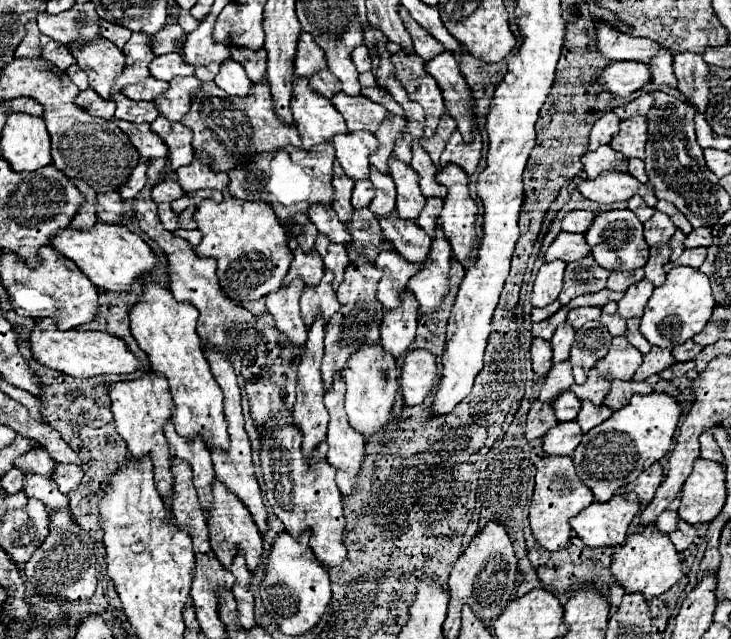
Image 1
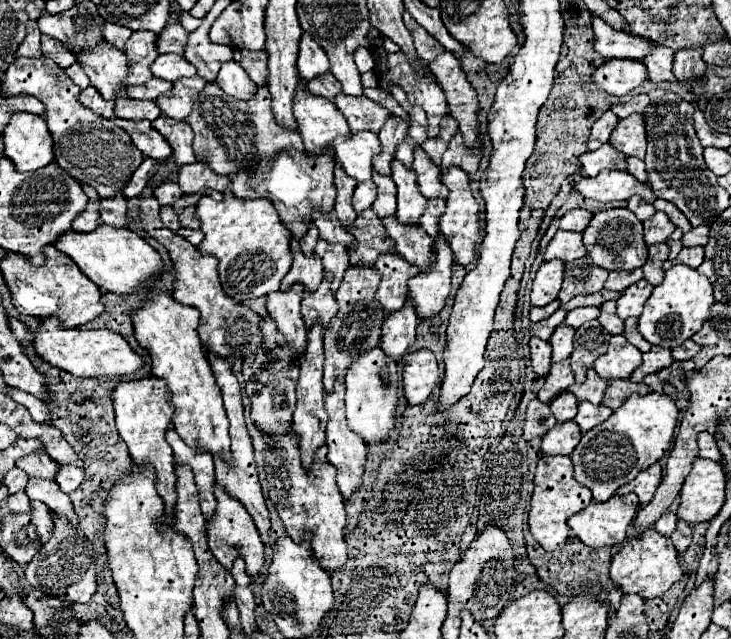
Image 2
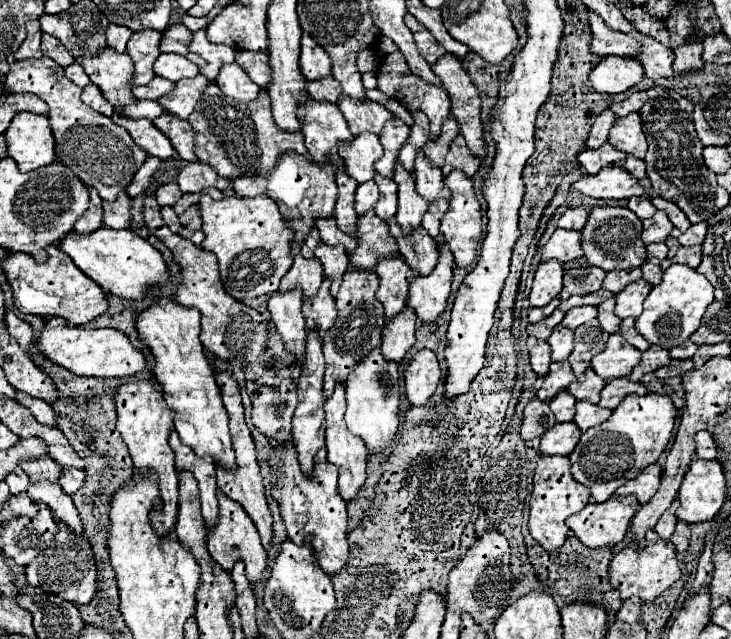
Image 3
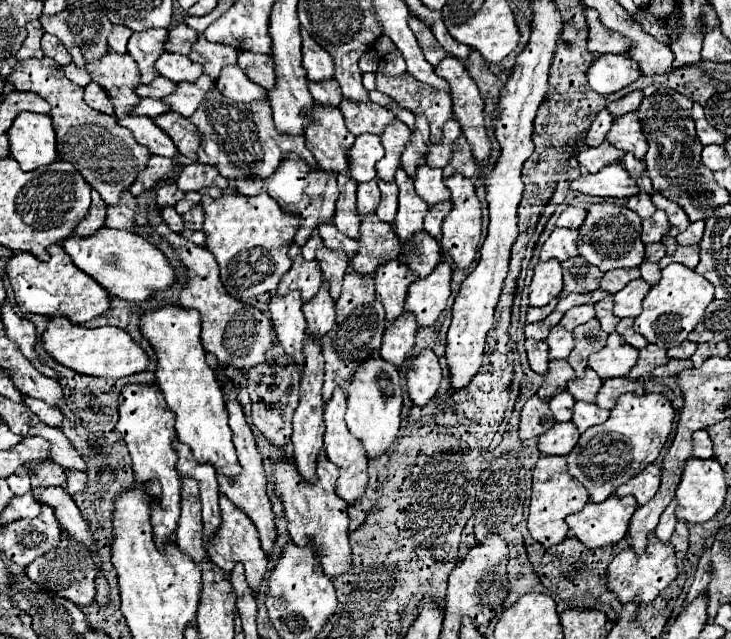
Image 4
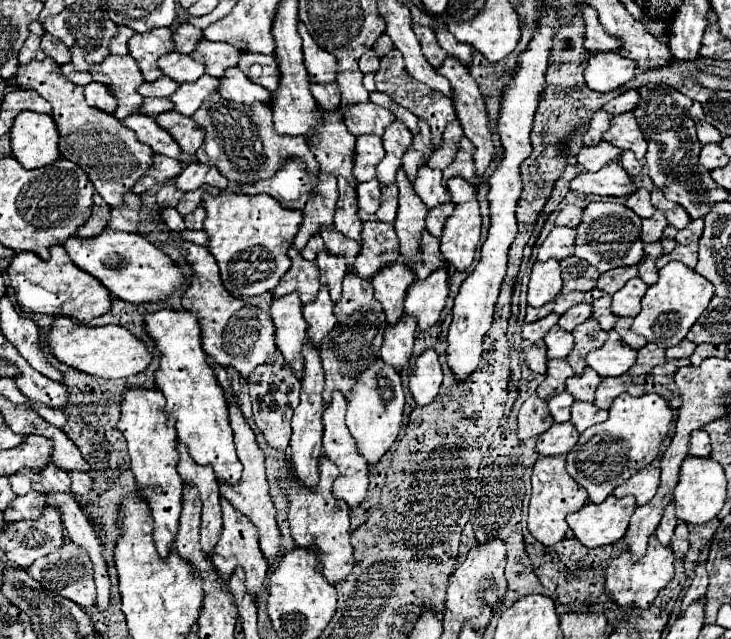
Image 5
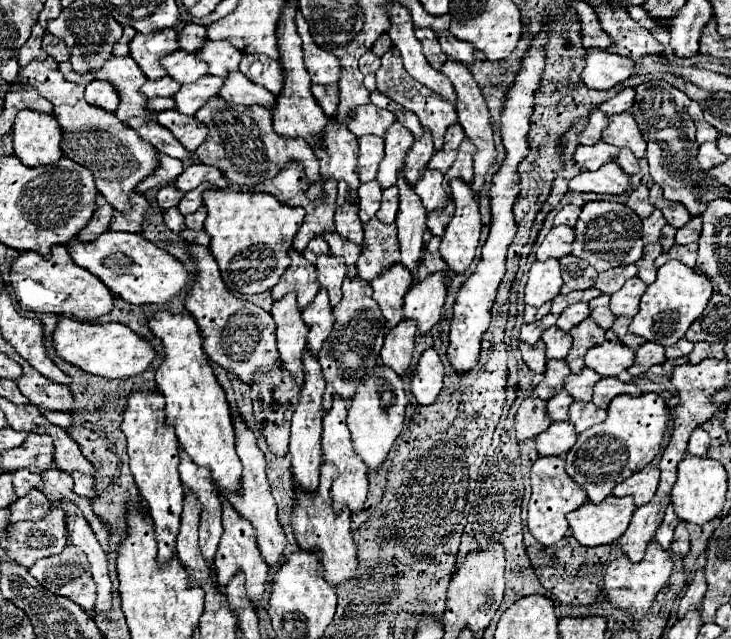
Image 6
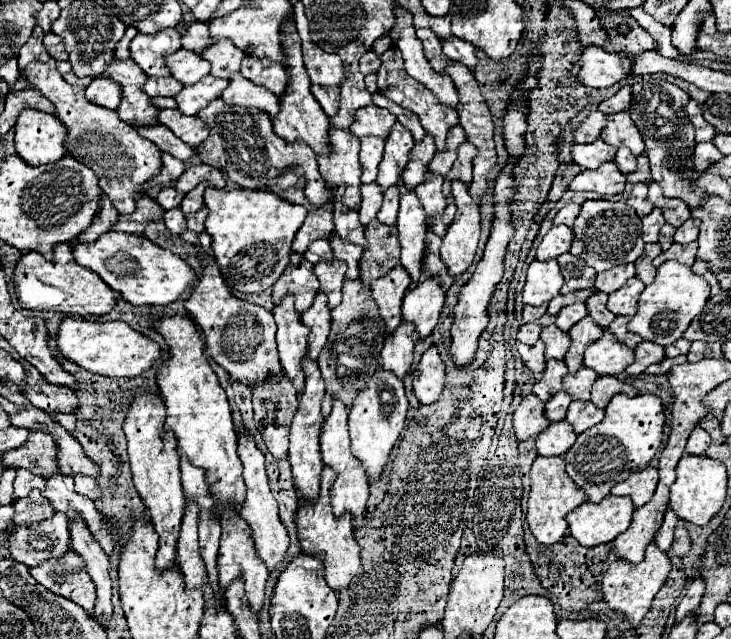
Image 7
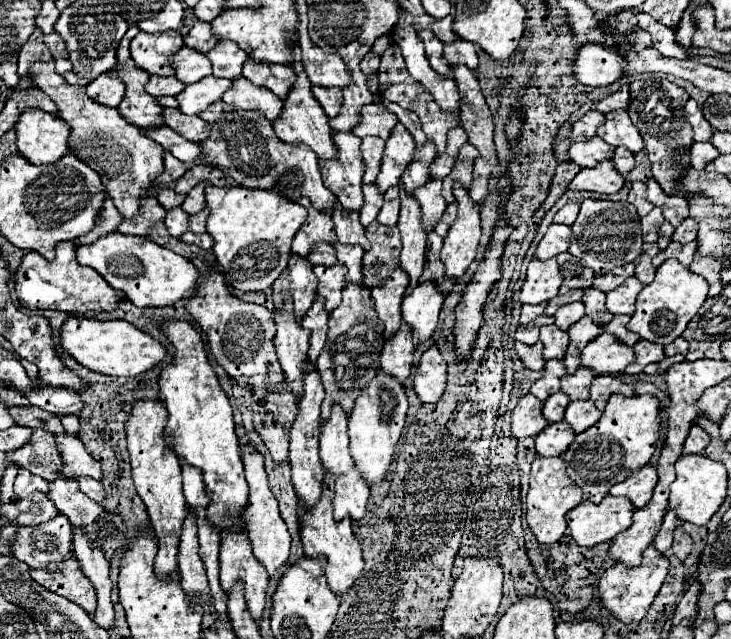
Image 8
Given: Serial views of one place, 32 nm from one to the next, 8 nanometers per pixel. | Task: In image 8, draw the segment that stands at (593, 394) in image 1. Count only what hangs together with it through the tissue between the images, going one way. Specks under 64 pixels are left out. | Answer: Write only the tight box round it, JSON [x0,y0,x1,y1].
[560,368,596,400]

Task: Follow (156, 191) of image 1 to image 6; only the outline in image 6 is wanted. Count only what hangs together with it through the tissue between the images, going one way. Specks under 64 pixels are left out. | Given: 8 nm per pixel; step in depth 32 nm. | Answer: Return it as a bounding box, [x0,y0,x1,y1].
[156,186,184,210]

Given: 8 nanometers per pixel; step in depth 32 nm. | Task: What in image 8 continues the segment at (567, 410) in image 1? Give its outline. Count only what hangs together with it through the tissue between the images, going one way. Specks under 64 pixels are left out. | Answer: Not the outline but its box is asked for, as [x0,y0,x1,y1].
[542,392,568,422]

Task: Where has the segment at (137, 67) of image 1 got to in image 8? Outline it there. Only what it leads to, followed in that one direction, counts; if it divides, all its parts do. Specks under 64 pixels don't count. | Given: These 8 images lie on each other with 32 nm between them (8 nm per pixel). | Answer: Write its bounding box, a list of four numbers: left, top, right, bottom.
[130,30,184,76]

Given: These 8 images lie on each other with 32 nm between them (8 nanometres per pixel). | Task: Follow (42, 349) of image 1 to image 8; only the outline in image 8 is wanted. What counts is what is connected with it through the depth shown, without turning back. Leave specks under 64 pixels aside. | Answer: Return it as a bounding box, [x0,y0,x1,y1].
[60,316,168,376]

